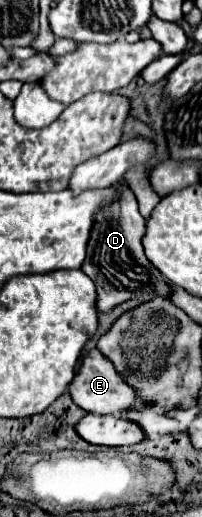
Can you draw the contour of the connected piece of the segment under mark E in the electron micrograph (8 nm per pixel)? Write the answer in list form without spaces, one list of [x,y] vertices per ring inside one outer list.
[[[92,349],[84,361],[82,367],[78,371],[78,375],[74,377],[74,381],[70,383],[70,395],[74,397],[76,405],[90,411],[90,413],[98,413],[98,415],[116,415],[116,417],[124,417],[128,411],[142,411],[146,407],[156,407],[150,401],[144,401],[142,397],[136,395],[136,389],[132,385],[128,385],[128,381],[122,377],[122,373],[116,371],[114,363],[102,355],[100,351]]]

